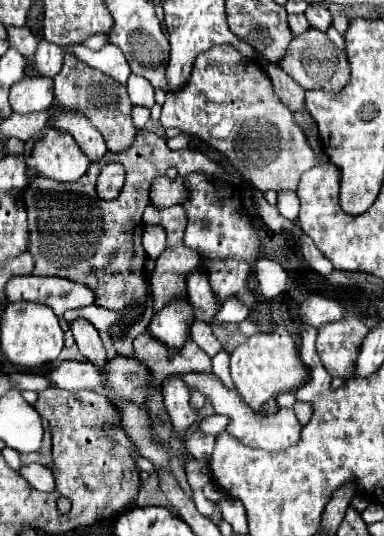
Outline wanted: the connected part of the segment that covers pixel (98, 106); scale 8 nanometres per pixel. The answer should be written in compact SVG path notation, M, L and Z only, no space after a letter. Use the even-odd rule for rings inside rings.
M72 53L64 55L64 65L62 71L54 77L54 85L56 85L56 99L54 99L56 105L64 111L70 109L74 113L82 113L102 133L110 151L122 153L134 143L138 129L132 123L130 115L132 103L126 85L114 81L112 77L104 75L98 69L92 69Z

